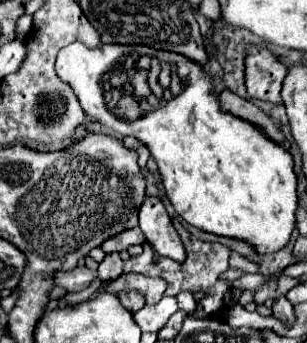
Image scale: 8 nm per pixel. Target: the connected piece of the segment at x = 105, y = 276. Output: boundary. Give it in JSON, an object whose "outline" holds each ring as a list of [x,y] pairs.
{"outline":[[[109,254],[105,260],[99,264],[99,280],[103,284],[109,284],[117,280],[123,274],[123,260],[119,254]]]}

